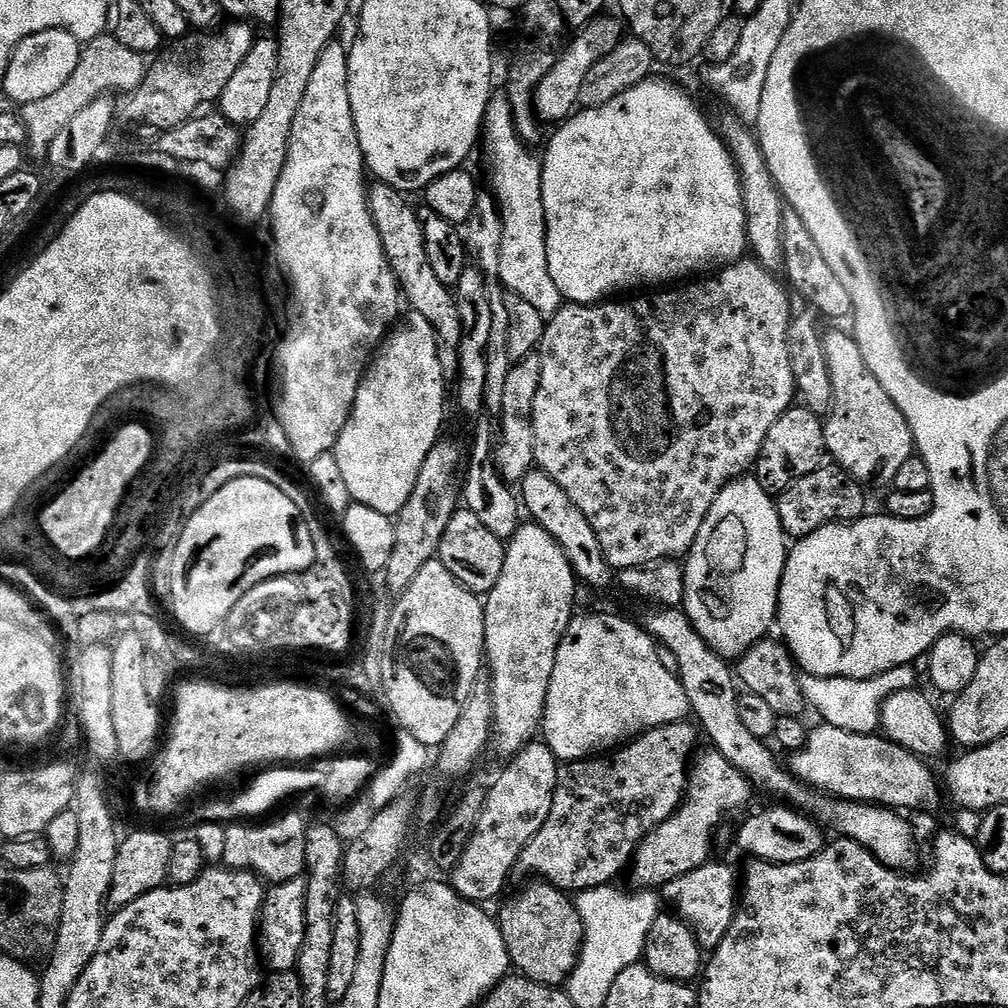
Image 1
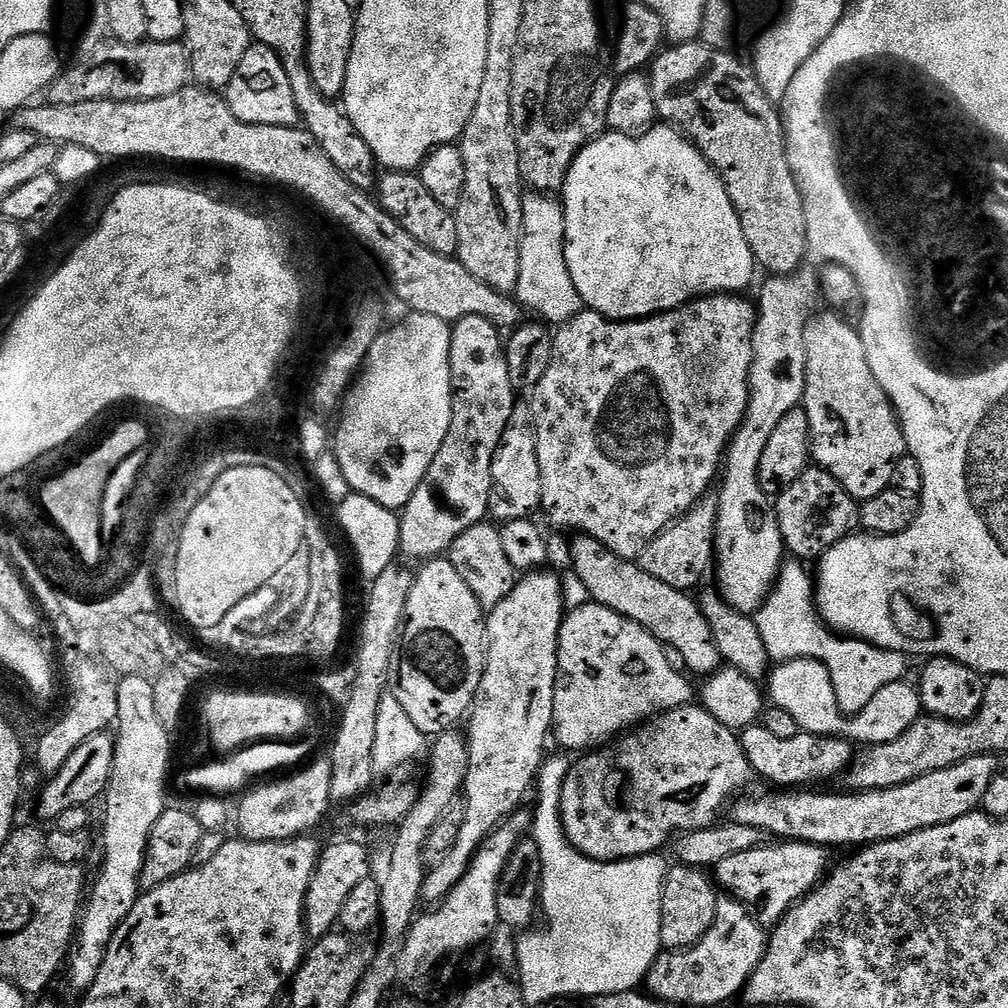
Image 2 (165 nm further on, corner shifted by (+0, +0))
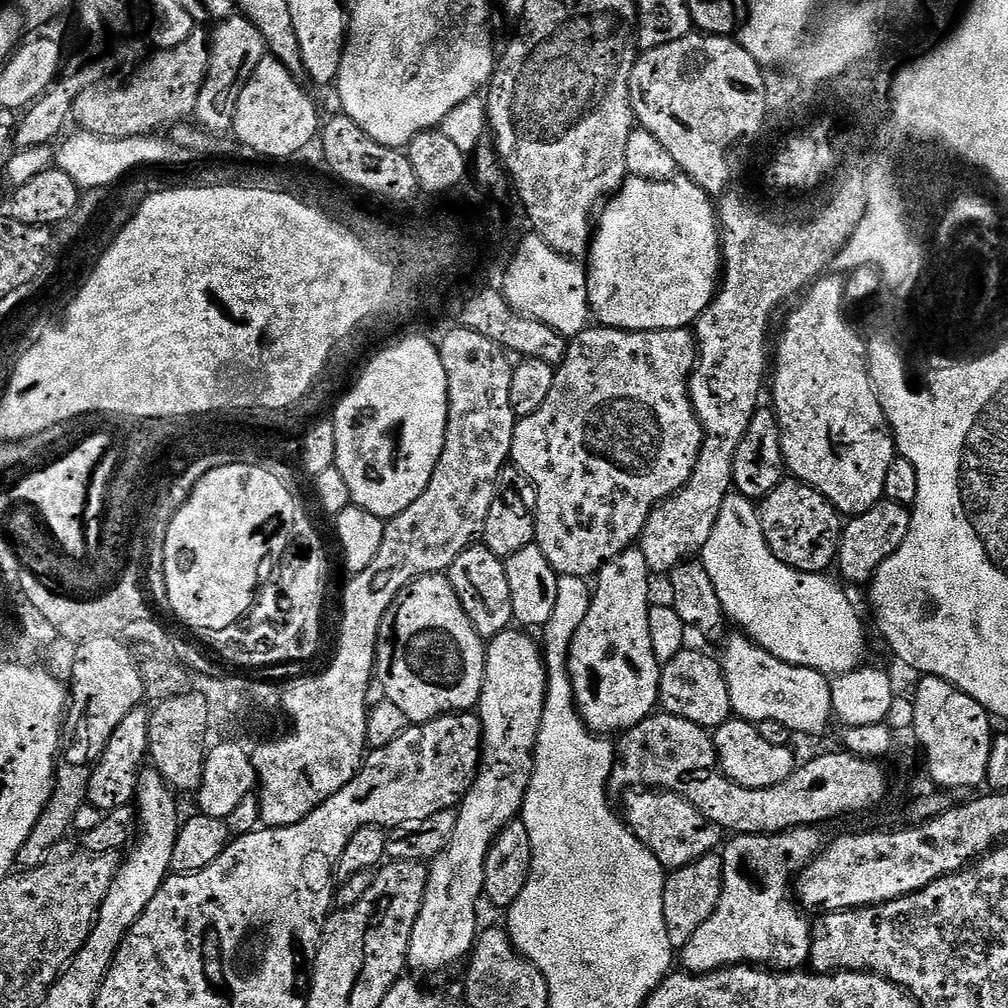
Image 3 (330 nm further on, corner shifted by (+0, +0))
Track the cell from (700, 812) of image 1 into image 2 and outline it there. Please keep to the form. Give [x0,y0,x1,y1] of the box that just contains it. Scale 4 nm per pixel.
[731,756,997,849]

